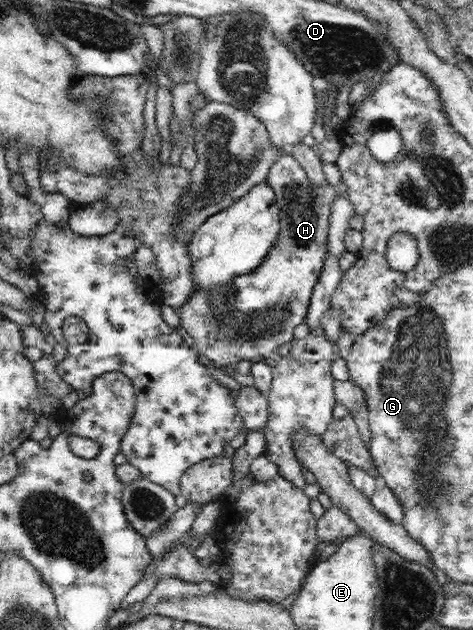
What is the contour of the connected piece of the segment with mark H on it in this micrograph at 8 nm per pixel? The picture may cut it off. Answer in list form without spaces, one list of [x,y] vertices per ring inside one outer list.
[[[289,150],[281,154],[277,162],[273,164],[268,179],[276,194],[280,223],[277,238],[273,240],[273,246],[263,256],[261,264],[257,264],[253,270],[246,271],[245,274],[233,276],[231,280],[223,284],[195,284],[179,308],[181,326],[195,340],[194,348],[218,366],[236,367],[237,363],[243,359],[259,360],[261,356],[264,360],[275,357],[277,348],[293,339],[296,328],[301,322],[310,318],[308,312],[311,308],[314,288],[324,269],[332,206],[337,199],[341,198],[337,196],[337,188],[329,184],[327,180],[319,187],[315,187],[312,180],[309,180],[308,173],[294,159]]]

